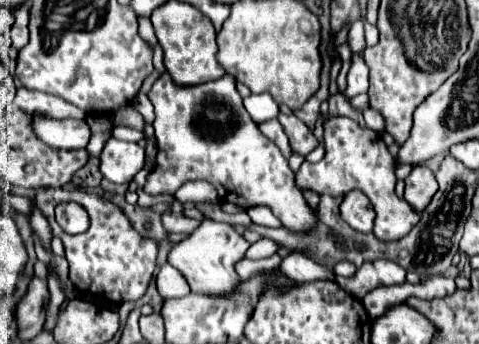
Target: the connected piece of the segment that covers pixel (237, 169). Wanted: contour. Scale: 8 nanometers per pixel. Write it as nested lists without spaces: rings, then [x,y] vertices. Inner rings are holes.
[[[163,73],[151,87],[149,99],[155,107],[155,139],[157,139],[157,161],[159,167],[147,177],[147,185],[143,187],[149,195],[175,195],[175,191],[187,183],[187,181],[207,181],[211,183],[217,193],[219,201],[235,203],[243,211],[265,205],[273,211],[275,217],[281,219],[283,227],[289,231],[301,231],[309,229],[317,223],[317,213],[307,205],[303,199],[299,187],[295,185],[295,175],[287,165],[287,159],[279,151],[275,143],[271,143],[257,127],[257,123],[249,117],[249,113],[243,107],[243,99],[237,93],[235,79],[231,75],[225,75],[225,79],[217,79],[213,83],[203,83],[201,87],[187,87],[181,91],[179,87],[173,87],[173,81],[169,79],[169,73]]]

